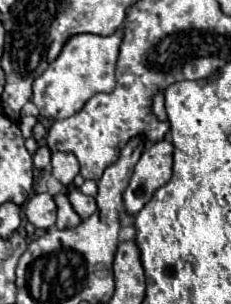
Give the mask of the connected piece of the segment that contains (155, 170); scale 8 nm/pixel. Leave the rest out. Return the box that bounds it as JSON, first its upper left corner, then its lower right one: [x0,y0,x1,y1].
[124,142,172,216]

